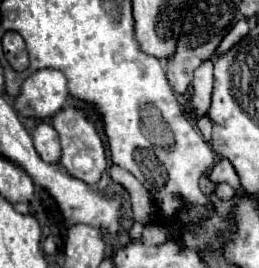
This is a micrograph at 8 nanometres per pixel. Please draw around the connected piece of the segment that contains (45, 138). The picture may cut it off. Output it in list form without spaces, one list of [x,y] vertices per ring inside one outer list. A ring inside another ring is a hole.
[[[41,123],[35,133],[33,133],[33,145],[39,153],[39,157],[47,163],[59,163],[61,159],[61,143],[59,143],[59,135],[53,129],[53,125]]]

